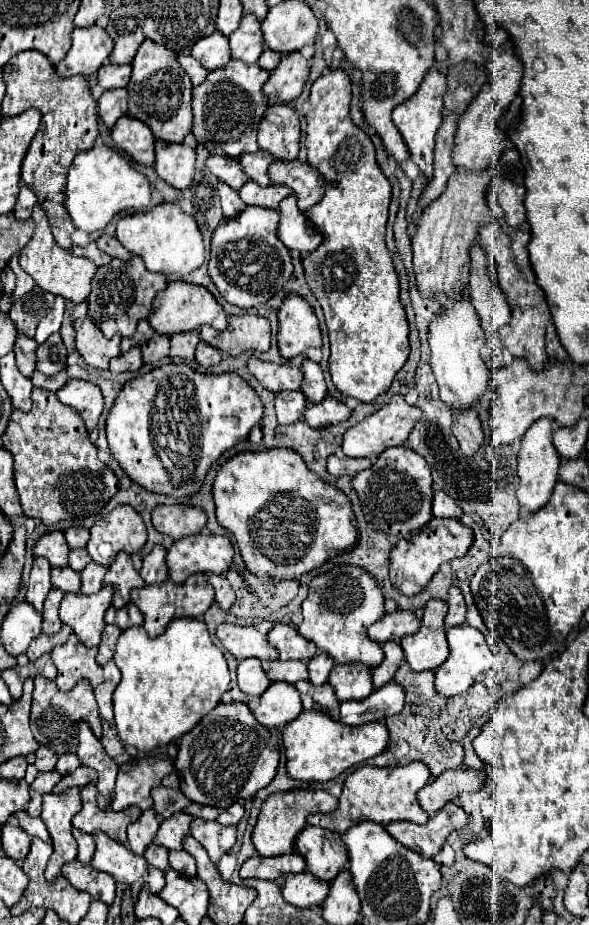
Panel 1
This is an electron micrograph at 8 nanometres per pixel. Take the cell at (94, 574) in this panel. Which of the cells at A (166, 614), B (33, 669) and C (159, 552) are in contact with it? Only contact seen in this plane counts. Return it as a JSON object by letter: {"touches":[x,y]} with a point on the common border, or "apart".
{"A":"apart","B":"apart","C":"apart"}

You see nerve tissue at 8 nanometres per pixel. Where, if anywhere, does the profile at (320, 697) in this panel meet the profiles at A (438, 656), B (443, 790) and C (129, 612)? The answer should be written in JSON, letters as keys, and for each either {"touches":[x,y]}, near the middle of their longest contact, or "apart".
{"A":"apart","B":"apart","C":"apart"}

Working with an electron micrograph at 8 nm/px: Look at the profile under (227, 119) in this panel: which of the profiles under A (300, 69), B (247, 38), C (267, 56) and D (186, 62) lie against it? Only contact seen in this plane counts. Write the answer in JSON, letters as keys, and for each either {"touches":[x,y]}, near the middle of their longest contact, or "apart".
{"A":{"touches":[263,91]},"B":{"touches":[244,61]},"C":{"touches":[262,68]},"D":{"touches":[204,81]}}

